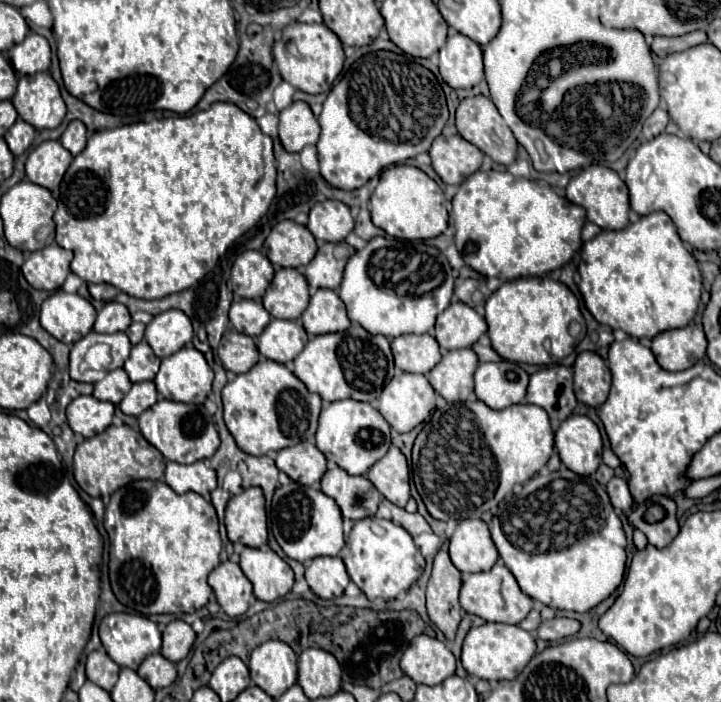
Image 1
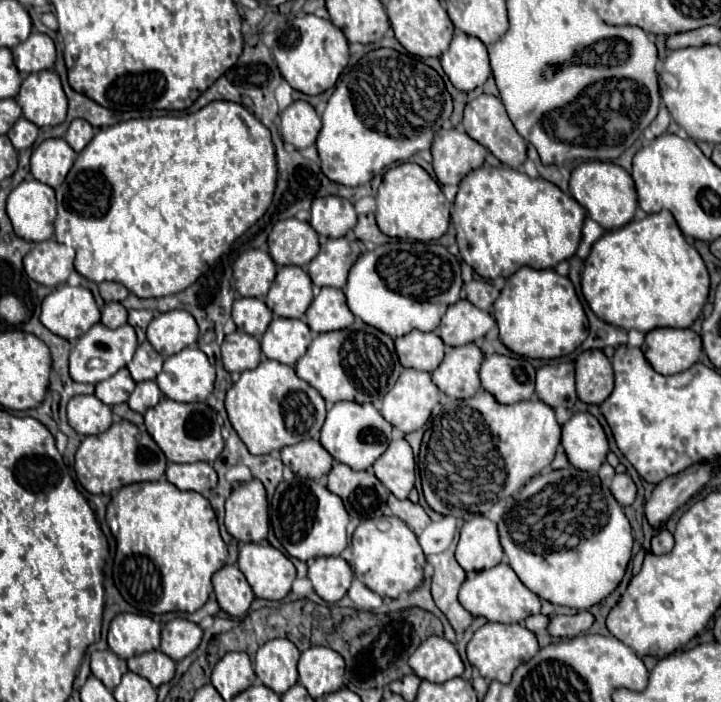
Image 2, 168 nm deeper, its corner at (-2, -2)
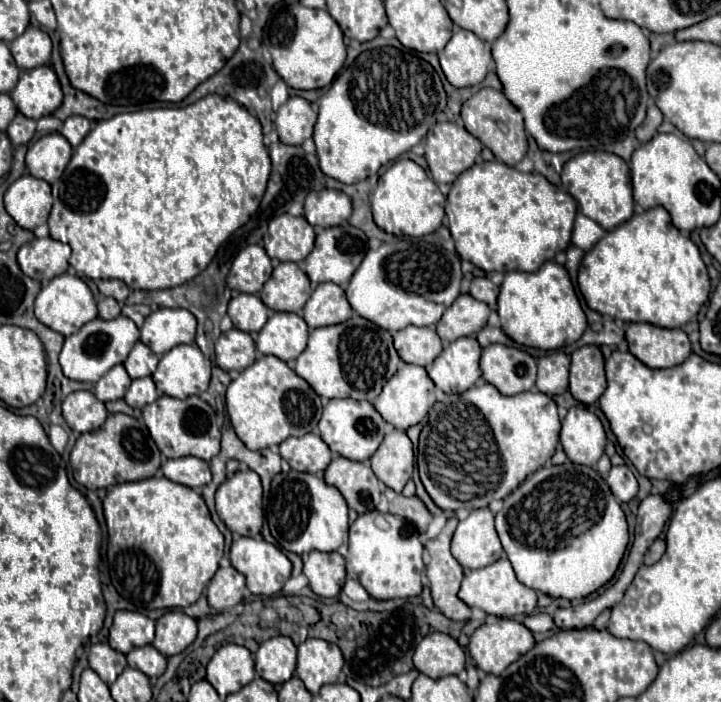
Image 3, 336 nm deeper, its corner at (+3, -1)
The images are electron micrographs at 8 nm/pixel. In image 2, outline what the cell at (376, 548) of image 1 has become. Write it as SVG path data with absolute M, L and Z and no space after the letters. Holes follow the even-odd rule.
M382 516L364 519L356 527L351 545L354 555L354 566L352 566L354 576L374 593L396 599L400 593L414 591L416 587L420 587L424 579L426 557L422 553L420 543L416 541L414 531L398 517Z

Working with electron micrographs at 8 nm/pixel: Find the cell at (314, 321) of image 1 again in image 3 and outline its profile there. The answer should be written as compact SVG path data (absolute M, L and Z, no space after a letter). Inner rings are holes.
M333 282L319 284L303 308L303 320L309 328L331 326L349 320L353 314L345 292Z

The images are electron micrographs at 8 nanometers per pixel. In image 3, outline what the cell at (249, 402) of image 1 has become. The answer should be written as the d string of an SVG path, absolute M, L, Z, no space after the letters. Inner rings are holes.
M261 356L249 368L241 370L227 388L225 406L235 434L239 434L239 440L249 450L263 450L291 436L315 432L321 418L321 400L315 390L275 356Z

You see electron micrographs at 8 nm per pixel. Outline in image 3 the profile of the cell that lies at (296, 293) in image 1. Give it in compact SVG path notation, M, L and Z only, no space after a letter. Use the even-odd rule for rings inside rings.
M279 262L259 292L263 304L275 312L301 314L311 296L307 274L295 262Z

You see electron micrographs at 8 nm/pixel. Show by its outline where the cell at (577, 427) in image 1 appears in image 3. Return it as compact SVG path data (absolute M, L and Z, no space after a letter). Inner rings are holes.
M583 404L567 412L561 428L561 444L571 462L595 466L605 450L605 442L607 436L601 420Z

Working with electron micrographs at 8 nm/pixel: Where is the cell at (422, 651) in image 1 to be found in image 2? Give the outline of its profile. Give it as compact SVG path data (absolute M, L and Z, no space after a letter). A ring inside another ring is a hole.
M428 637L410 657L410 667L420 679L444 683L464 673L464 663L456 647L444 637Z

